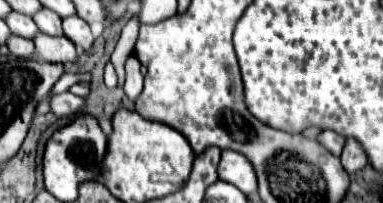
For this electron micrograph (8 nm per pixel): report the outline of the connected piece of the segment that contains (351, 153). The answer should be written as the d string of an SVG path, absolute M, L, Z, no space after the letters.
M347 138L343 154L341 154L341 164L349 174L355 174L357 170L361 170L367 164L367 154L363 152L363 146L359 146L359 142L355 142L353 138Z

